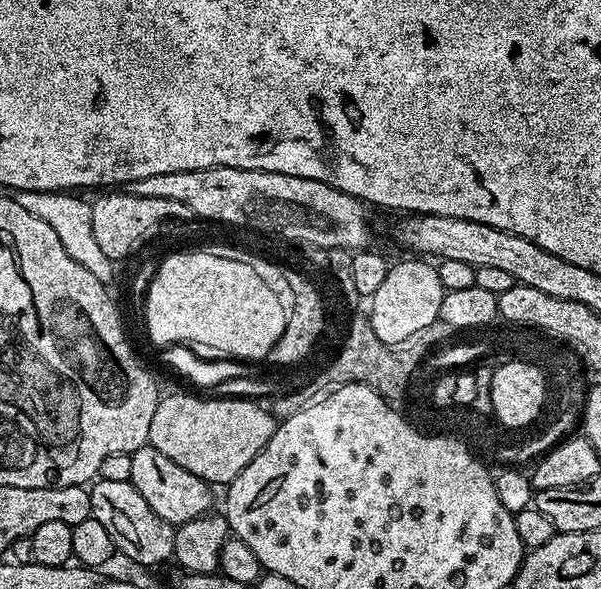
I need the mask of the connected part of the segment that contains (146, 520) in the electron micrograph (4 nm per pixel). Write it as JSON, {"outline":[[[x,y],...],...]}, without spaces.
{"outline":[[[98,479],[89,488],[91,498],[91,515],[111,534],[111,542],[118,553],[137,564],[165,564],[174,559],[175,528],[168,524],[143,499],[143,494],[135,490],[129,481],[107,482]]]}

